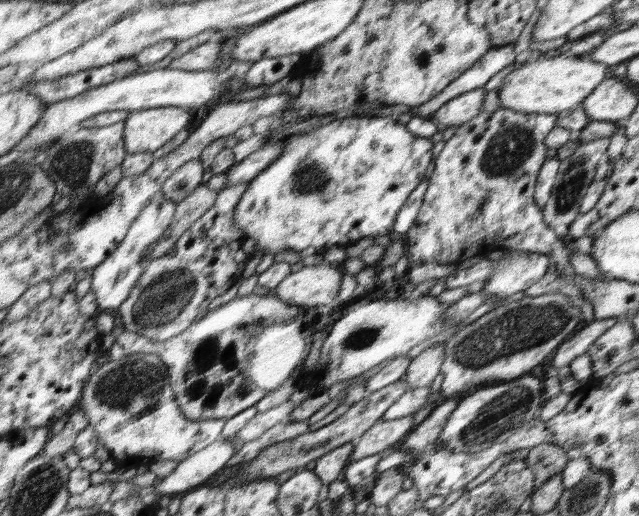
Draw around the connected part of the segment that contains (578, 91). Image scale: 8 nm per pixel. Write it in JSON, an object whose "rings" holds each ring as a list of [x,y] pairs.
{"rings":[[[564,53],[546,59],[541,55],[534,63],[525,62],[517,65],[503,81],[503,85],[498,87],[498,97],[501,107],[513,109],[521,113],[541,113],[541,114],[560,114],[565,110],[572,110],[580,107],[588,99],[589,95],[610,76],[607,72],[608,64],[591,61],[589,57],[567,57]]]}

